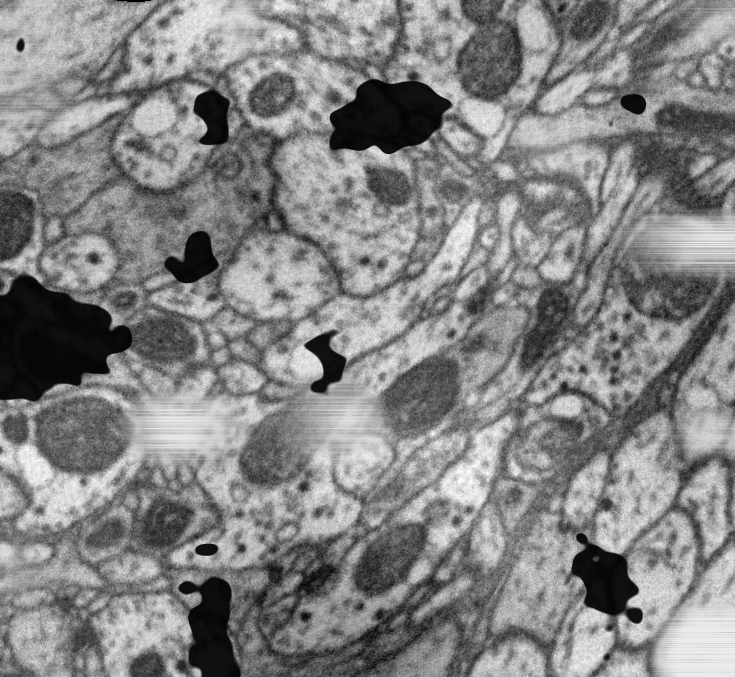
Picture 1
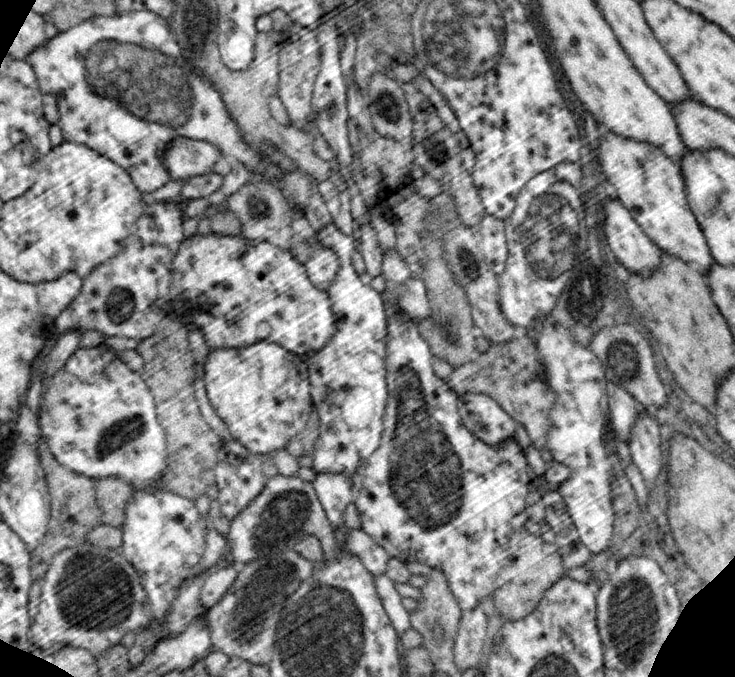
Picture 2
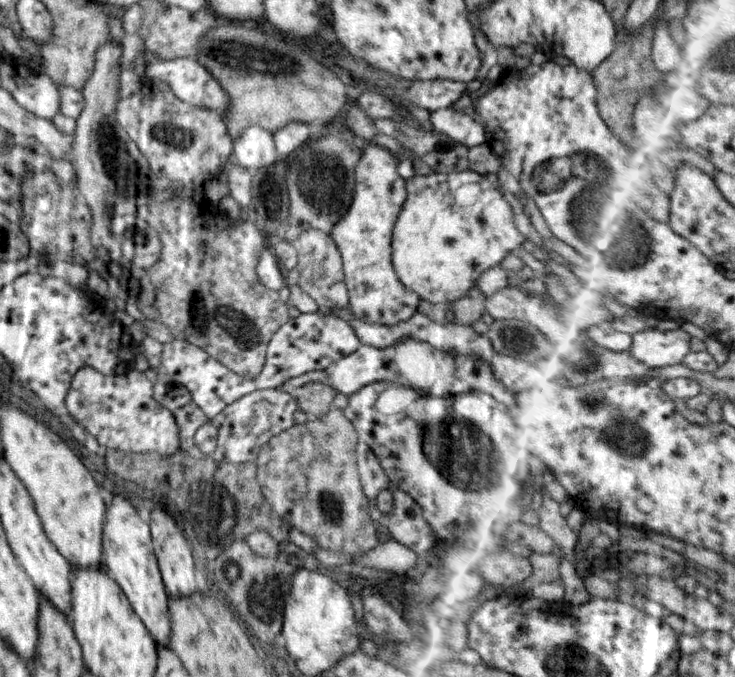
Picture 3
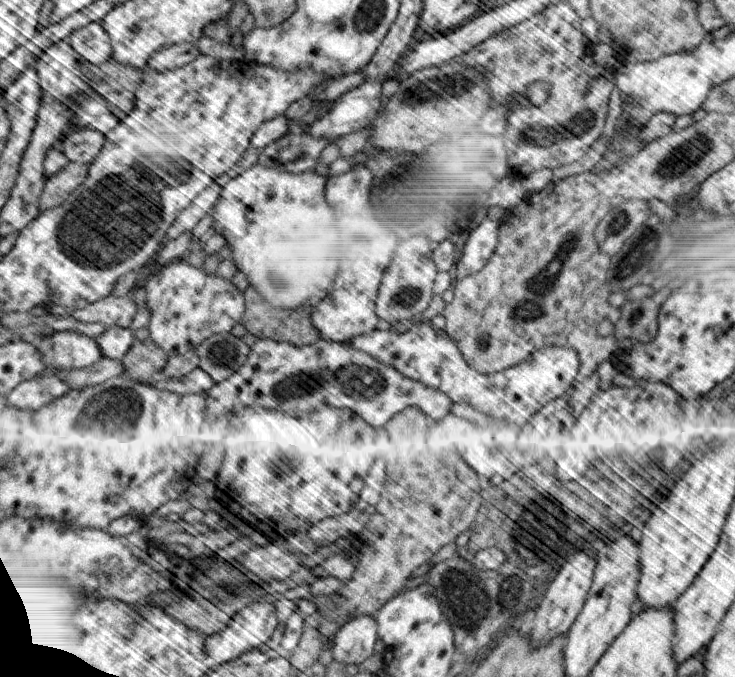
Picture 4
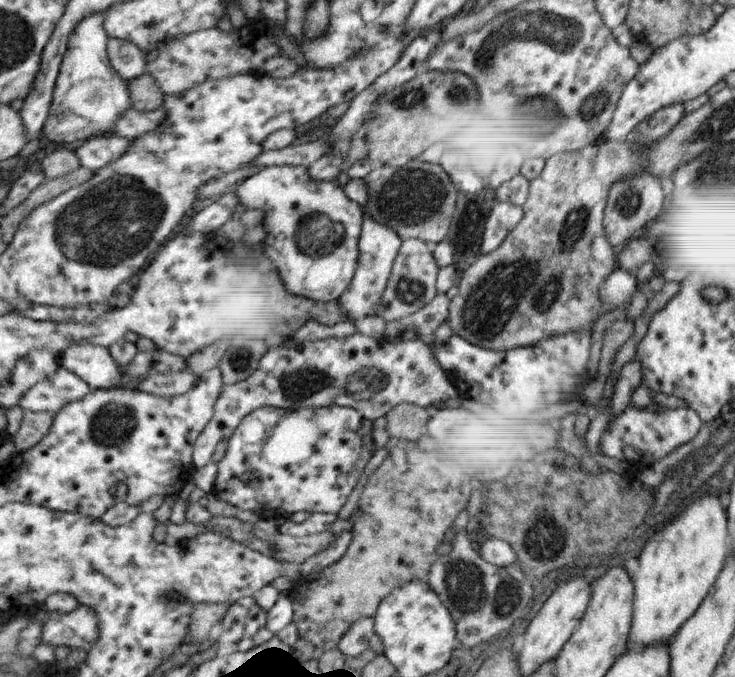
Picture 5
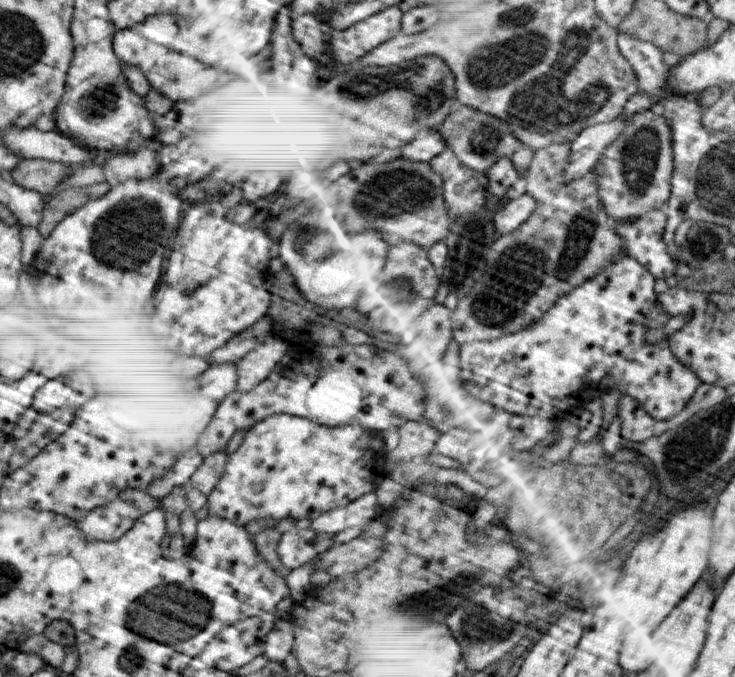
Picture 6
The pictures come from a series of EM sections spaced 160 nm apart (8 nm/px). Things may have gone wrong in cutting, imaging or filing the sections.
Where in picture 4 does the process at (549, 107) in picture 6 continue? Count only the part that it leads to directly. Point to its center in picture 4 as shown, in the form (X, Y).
(534, 138)

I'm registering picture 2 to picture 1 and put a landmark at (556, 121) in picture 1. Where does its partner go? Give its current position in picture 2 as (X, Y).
(258, 68)

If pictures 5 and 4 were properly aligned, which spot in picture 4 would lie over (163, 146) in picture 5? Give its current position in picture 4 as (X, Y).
(151, 146)

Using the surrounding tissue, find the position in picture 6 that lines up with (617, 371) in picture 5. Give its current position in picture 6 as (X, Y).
(625, 358)

